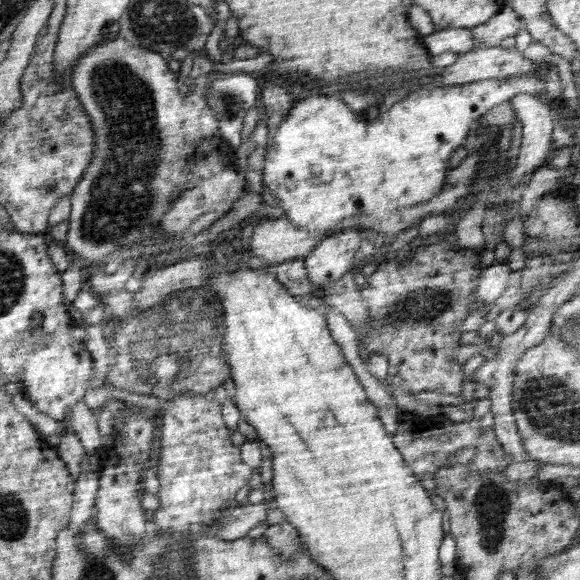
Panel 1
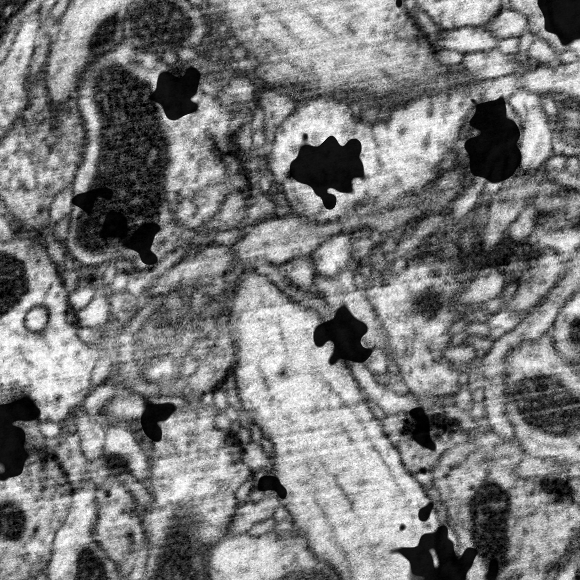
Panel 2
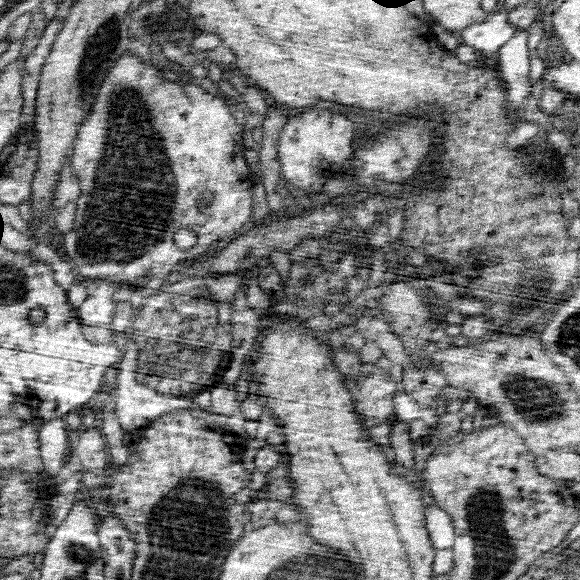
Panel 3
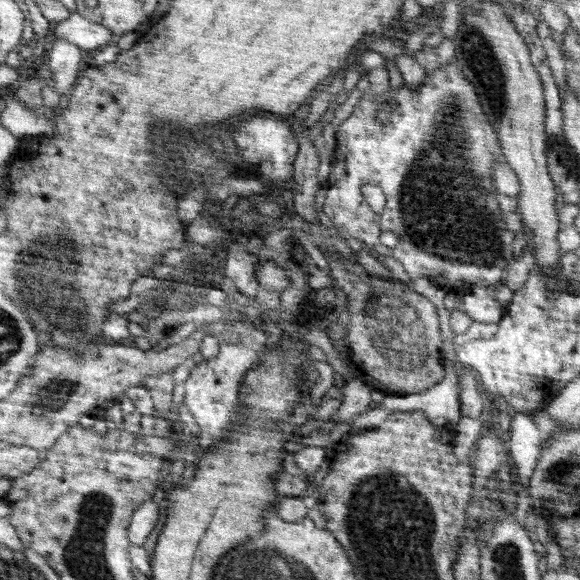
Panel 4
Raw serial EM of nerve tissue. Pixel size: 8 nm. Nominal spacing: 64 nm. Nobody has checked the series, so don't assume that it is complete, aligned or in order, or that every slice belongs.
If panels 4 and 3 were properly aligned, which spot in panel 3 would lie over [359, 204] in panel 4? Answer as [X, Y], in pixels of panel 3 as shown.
[220, 204]

